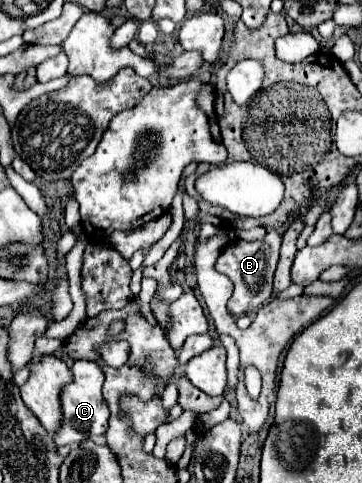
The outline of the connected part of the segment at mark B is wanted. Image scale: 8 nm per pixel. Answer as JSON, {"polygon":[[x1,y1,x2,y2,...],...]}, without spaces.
{"polygon":[[269,229,267,237,263,241,249,243,249,241,237,239,221,251,215,269,225,273,235,285,235,291,229,299,229,311,233,315,239,317,239,315,251,313,273,297,273,273,275,273,275,267,279,261,279,247,281,247,281,231]]}

